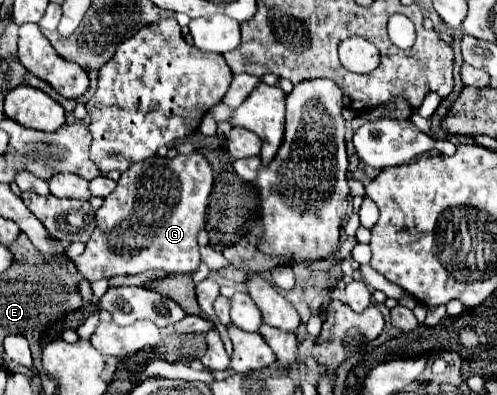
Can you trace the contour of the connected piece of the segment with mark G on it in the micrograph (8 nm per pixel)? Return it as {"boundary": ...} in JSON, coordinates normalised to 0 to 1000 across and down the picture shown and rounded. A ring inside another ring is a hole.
{"boundary":[[[398,385],[358,390],[346,405],[310,395],[262,420],[254,435],[245,435],[229,491],[217,491],[209,501],[209,522],[193,532],[197,572],[181,597],[169,643],[149,658],[157,689],[177,714],[193,714],[205,704],[217,709],[241,694],[282,694],[294,684],[330,684],[338,694],[390,694],[402,673],[394,587],[414,577],[414,522],[427,466],[427,425],[419,405]]]}

